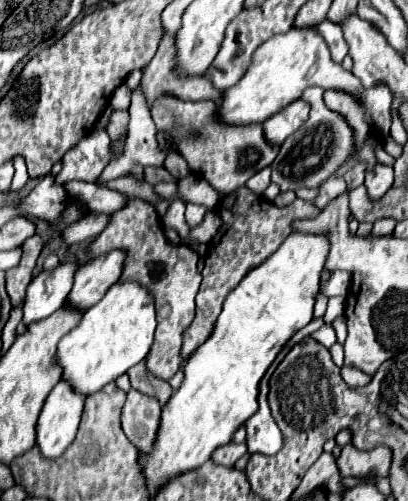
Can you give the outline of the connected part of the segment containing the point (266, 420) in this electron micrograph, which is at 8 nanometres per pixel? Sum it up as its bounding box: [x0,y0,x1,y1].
[245,400,283,456]

